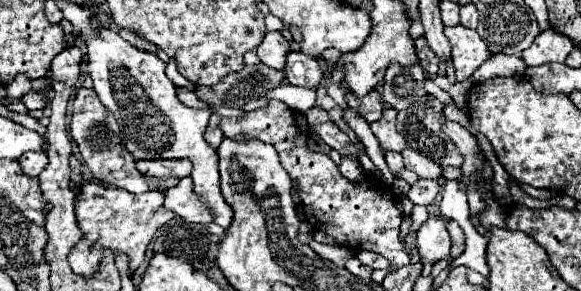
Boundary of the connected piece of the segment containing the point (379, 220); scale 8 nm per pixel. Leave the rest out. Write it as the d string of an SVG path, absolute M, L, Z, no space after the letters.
M269 100L267 106L245 112L237 118L221 118L219 128L225 138L231 140L261 140L271 144L283 168L289 172L293 184L299 190L299 198L303 202L303 212L313 230L323 230L333 236L341 246L351 250L373 250L383 254L393 266L407 266L411 262L399 240L399 228L403 222L401 210L397 208L397 198L393 198L377 184L365 180L361 184L351 184L341 176L339 168L327 154L317 154L307 148L309 129L302 113L291 110L281 100Z

